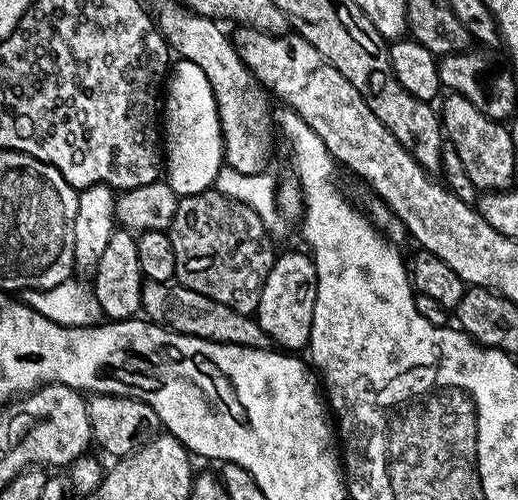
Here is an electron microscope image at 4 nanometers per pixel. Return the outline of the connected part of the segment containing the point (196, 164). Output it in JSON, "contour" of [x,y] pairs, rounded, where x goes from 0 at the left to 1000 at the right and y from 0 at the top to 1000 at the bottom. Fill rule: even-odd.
{"contour":[[[346,116],[334,128],[317,174],[317,358],[346,394],[376,390],[411,376],[413,356],[432,332],[425,234],[419,230],[417,196],[409,172],[384,132]]]}

